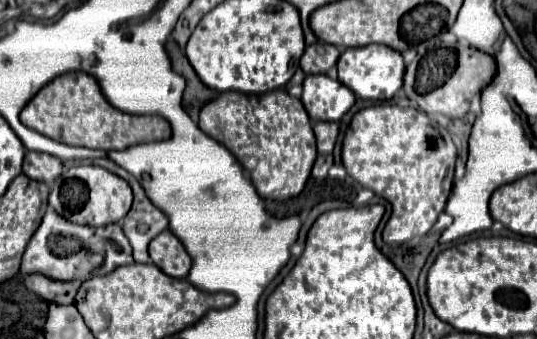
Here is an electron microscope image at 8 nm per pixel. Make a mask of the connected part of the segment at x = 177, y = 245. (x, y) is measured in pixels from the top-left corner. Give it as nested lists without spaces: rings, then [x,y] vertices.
[[[169,230],[161,232],[157,238],[151,240],[149,256],[171,278],[187,278],[191,270],[191,258],[185,246]]]

